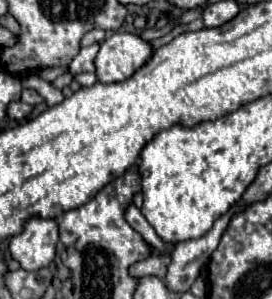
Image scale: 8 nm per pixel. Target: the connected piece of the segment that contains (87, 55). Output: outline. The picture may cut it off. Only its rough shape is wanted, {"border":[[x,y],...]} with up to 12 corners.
{"border":[[99,43],[81,47],[79,55],[71,61],[73,75],[81,71],[95,73],[95,53]]}

